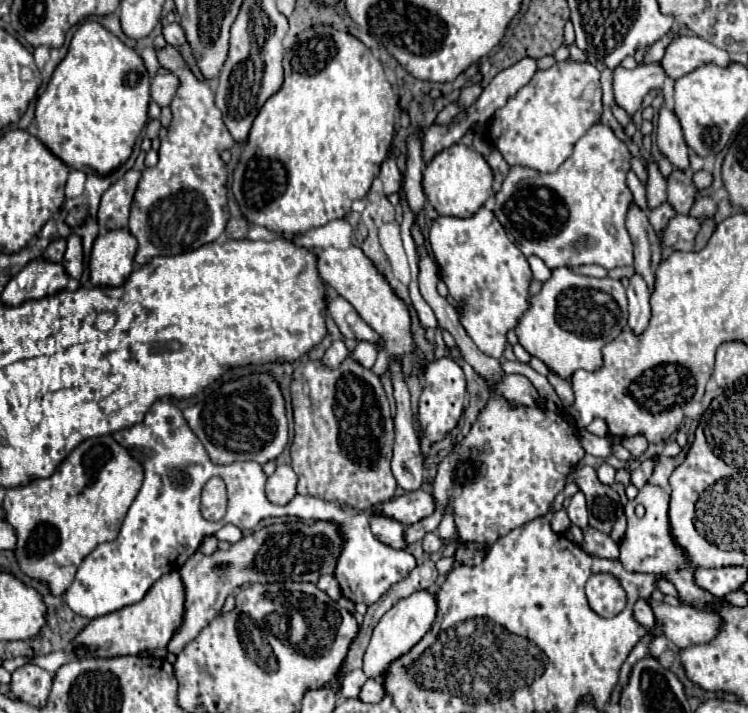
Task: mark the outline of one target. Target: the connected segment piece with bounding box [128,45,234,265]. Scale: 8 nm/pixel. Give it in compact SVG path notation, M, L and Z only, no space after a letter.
M166 45L156 49L160 67L174 73L180 81L172 99L172 123L168 135L160 141L158 165L142 171L134 203L130 209L128 231L138 241L136 265L146 265L156 255L180 255L216 241L230 217L226 199L226 163L220 159L224 149L232 149L234 139L222 121L214 103L214 91L208 83L194 77L182 53Z

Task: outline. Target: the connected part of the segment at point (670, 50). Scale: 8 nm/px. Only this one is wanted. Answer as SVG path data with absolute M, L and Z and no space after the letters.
M680 35L670 41L660 65L668 77L678 79L706 63L726 67L730 61L732 59L724 49L718 49L696 35Z

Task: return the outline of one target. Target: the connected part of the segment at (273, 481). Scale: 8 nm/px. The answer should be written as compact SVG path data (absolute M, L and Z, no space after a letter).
M278 465L274 475L268 477L266 483L266 497L274 505L286 505L296 495L296 473L290 465Z

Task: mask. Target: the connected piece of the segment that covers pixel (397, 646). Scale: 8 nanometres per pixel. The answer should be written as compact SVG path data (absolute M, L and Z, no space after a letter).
M422 589L422 591L416 591L412 593L410 597L406 599L400 599L382 619L380 623L374 627L374 633L372 633L372 639L370 639L370 645L364 653L364 673L368 677L378 677L378 675L384 675L384 671L388 669L388 665L398 659L400 655L408 653L428 631L430 631L430 625L436 617L436 611L438 611L438 605L436 605L436 595Z

